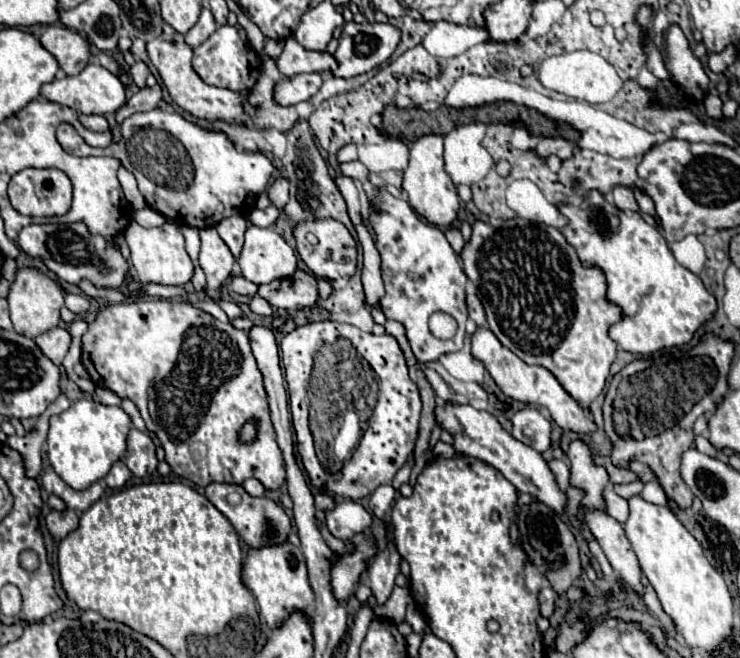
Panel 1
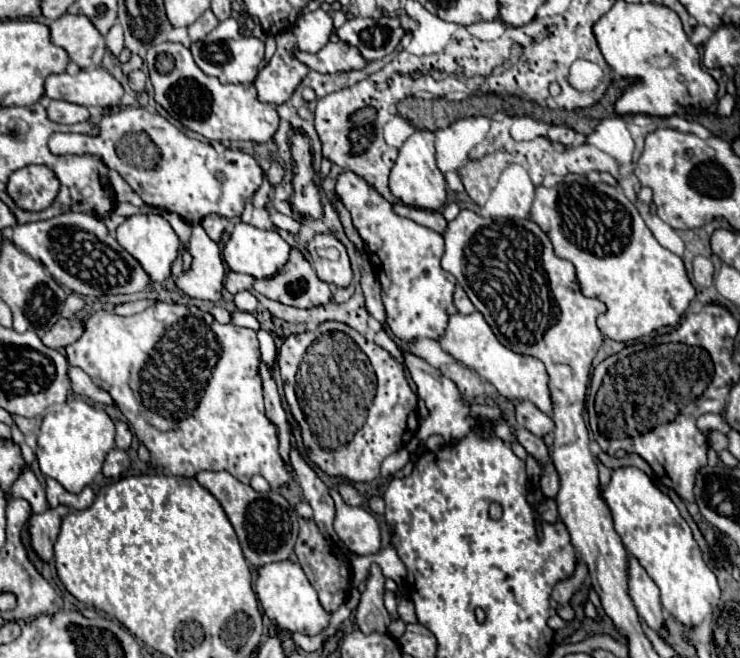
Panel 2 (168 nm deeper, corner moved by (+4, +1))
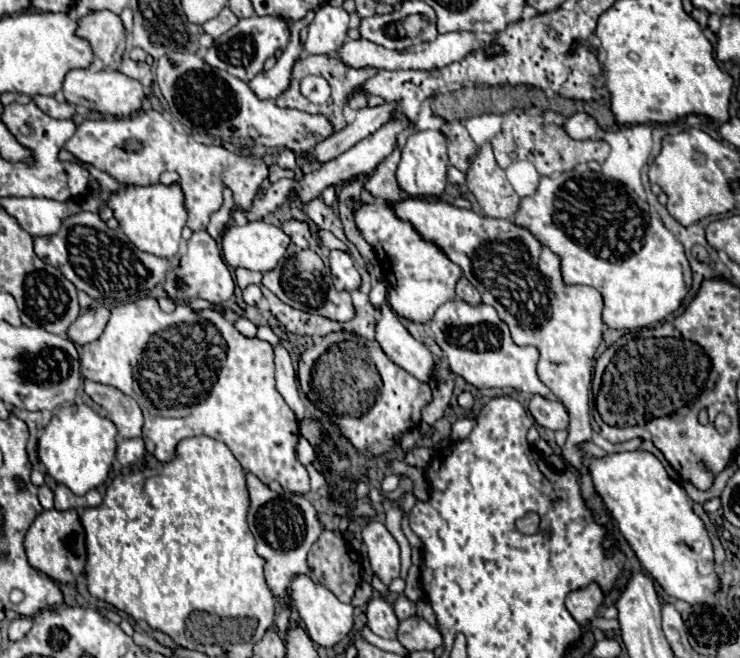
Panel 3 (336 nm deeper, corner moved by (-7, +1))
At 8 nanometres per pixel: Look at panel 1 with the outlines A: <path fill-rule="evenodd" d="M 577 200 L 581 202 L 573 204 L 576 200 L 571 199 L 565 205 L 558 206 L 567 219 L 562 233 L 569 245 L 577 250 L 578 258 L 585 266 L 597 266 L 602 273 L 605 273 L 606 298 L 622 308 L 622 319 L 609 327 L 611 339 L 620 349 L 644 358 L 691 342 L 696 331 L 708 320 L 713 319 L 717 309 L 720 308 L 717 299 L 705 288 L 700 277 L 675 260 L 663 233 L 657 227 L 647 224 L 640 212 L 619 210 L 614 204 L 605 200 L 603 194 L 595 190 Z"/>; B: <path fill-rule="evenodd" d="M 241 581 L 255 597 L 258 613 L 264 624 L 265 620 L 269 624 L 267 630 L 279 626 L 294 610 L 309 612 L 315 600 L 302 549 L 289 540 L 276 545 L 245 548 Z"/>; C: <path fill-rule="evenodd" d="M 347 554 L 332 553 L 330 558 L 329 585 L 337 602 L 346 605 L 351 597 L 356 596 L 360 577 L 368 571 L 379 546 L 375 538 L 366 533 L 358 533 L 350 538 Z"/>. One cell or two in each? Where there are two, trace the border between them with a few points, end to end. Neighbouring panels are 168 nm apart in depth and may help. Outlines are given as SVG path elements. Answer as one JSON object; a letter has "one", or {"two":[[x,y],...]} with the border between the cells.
{"A":"one","B":"one","C":"one"}

